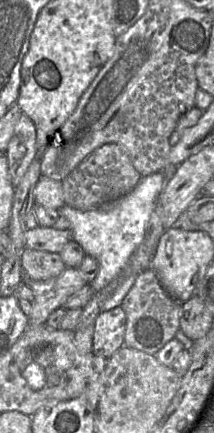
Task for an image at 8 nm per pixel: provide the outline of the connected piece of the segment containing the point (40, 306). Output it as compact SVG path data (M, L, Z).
M66 267L57 277L45 281L28 279L23 273L23 283L33 291L35 302L29 315L29 326L45 324L49 315L88 283L79 268Z

